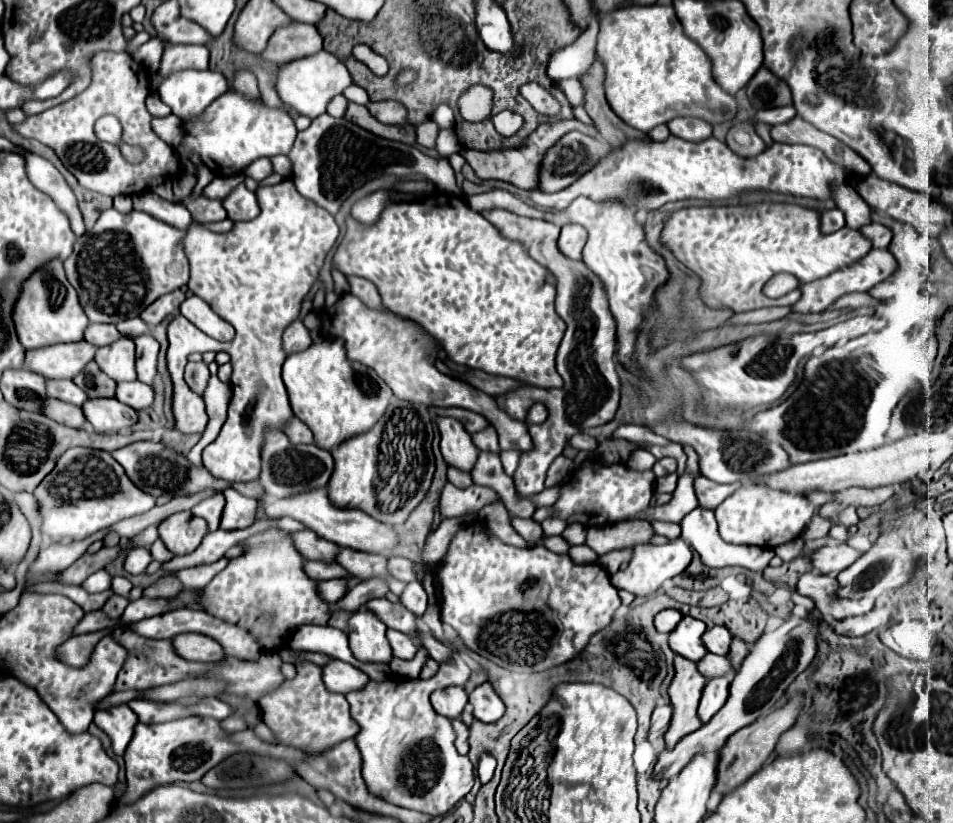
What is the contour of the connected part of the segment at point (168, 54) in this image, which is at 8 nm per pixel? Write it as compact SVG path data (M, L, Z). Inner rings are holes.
M166 43L162 61L160 61L160 71L152 75L152 91L156 85L170 73L174 71L184 71L184 69L208 69L208 51L204 45L172 45Z

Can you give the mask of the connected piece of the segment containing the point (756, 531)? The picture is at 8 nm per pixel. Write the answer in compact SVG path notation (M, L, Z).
M742 485L728 499L724 499L716 509L716 521L720 525L720 535L732 545L756 545L764 549L774 549L782 543L796 539L802 529L810 523L816 509L808 503L804 495L774 491L762 485Z

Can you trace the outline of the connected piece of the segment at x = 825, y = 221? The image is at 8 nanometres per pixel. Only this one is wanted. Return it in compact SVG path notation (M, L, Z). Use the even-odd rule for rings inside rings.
M838 207L820 211L820 229L822 229L824 233L834 233L834 231L841 229L845 225L846 221L844 224L844 213L840 211Z

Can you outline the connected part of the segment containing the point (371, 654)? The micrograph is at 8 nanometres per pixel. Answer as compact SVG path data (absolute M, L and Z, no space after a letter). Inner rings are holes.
M360 609L348 621L350 649L358 661L364 663L390 663L392 647L386 639L386 625L370 611Z

